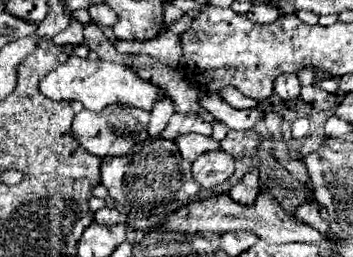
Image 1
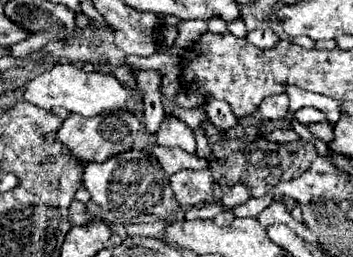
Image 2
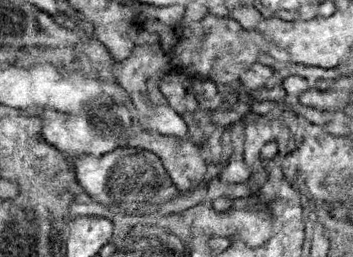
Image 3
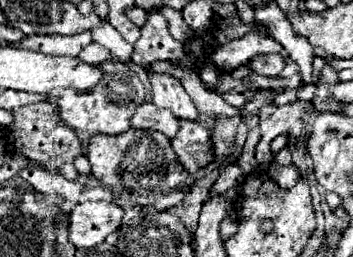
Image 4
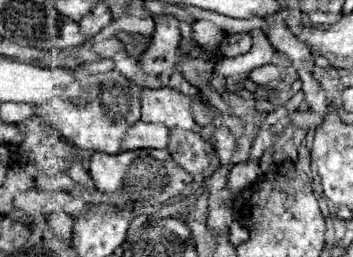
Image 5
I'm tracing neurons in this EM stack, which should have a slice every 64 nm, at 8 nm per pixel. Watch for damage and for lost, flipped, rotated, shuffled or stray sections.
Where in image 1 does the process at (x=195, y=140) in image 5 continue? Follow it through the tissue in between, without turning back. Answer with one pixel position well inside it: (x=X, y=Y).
(x=212, y=169)

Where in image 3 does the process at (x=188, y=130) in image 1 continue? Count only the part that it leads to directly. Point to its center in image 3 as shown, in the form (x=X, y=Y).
(x=168, y=120)

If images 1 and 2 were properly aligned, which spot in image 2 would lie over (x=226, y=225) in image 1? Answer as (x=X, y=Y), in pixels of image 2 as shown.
(x=204, y=246)

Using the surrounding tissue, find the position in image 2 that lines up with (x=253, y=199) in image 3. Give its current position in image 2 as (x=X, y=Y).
(x=253, y=221)

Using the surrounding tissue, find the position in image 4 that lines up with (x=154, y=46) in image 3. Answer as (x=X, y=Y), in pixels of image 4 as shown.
(x=162, y=31)

